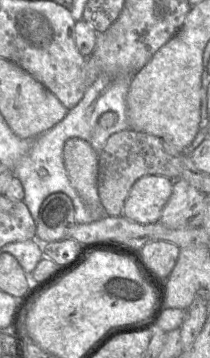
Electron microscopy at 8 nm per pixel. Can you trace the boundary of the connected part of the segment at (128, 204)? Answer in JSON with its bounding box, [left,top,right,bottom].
[122,175,174,223]

